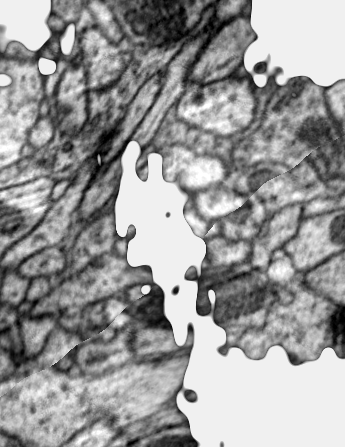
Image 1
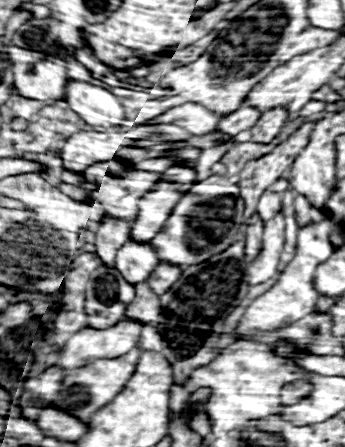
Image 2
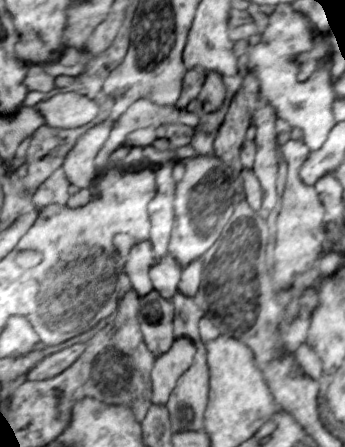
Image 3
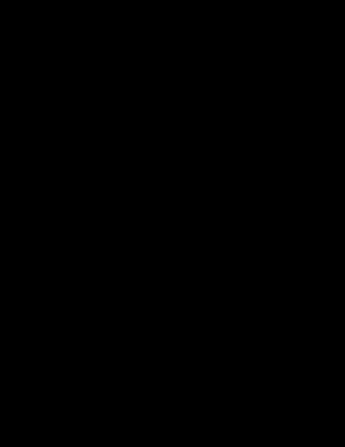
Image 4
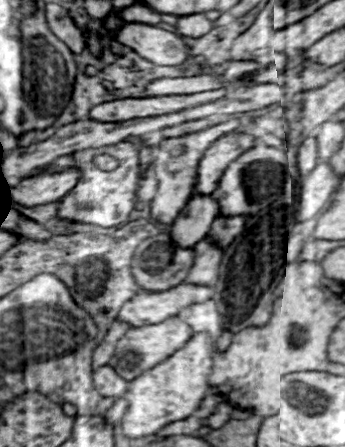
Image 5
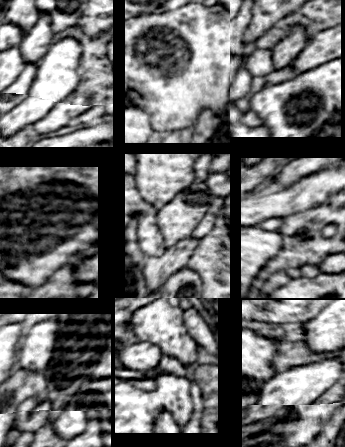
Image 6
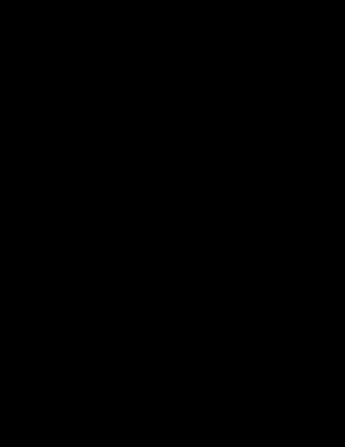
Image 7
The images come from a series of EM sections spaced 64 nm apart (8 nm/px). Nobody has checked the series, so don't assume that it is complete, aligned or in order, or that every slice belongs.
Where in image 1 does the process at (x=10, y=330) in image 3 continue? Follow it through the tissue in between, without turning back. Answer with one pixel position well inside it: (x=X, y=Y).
(x=226, y=50)

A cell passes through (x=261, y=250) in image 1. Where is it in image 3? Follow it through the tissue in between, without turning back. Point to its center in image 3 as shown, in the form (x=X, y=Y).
(x=167, y=370)

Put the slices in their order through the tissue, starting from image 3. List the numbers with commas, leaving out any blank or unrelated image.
3, 2, 5, 1, 6

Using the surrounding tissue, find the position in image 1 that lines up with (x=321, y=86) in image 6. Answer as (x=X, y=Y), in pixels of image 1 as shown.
(x=5, y=228)

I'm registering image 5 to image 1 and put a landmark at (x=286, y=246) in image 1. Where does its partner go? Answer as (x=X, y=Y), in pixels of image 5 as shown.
(x=175, y=312)

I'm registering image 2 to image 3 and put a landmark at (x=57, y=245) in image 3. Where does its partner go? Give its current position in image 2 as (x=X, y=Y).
(x=30, y=205)

